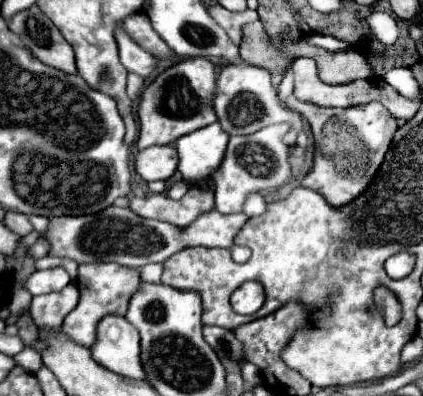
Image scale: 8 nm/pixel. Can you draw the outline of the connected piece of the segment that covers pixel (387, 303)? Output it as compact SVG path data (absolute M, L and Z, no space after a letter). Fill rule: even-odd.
M377 287L373 291L373 301L375 307L385 315L385 323L387 325L395 325L401 319L401 305L397 301L397 297L393 295L393 291L389 291L387 287Z

